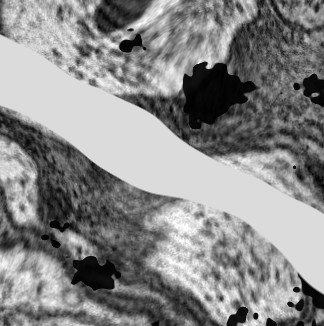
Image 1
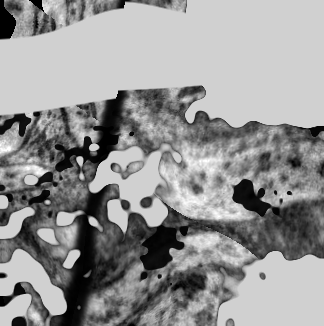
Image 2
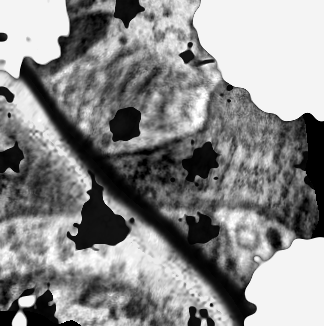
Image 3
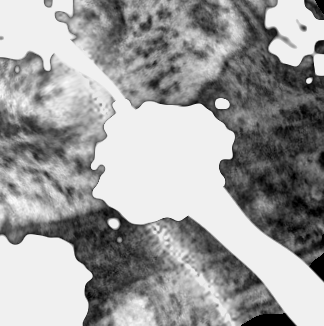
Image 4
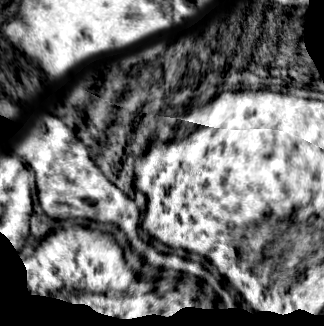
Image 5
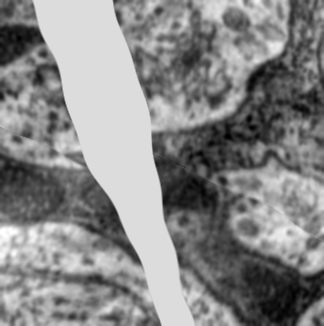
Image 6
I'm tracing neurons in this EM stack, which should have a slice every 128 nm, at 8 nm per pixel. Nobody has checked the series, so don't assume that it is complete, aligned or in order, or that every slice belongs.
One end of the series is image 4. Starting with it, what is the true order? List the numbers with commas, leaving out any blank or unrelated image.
4, 5, 1, 3, 6, 2

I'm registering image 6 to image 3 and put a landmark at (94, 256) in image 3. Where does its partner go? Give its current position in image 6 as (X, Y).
(47, 264)

